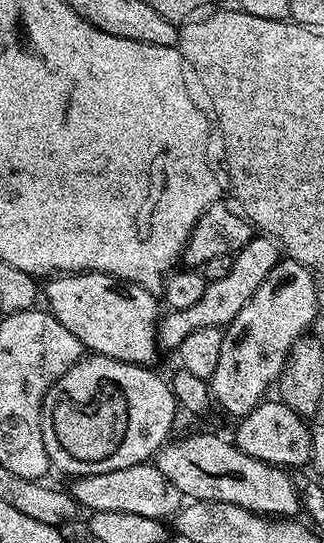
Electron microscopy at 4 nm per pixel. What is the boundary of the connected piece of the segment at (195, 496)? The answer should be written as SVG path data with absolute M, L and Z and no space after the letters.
M199 432L196 436L187 436L184 440L172 439L163 445L157 453L157 467L177 490L181 490L184 497L192 501L212 500L213 502L232 503L233 506L244 507L245 510L258 512L270 518L295 518L301 512L301 497L293 479L290 480L288 473L273 464L266 464L257 458L249 458L230 439L222 440L211 432Z

